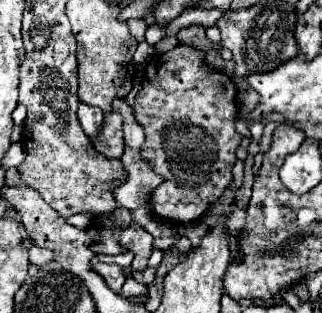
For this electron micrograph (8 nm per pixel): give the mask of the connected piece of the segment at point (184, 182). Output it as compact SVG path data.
M175 46L171 52L157 54L147 64L145 82L135 96L133 112L145 130L141 156L151 162L153 170L163 176L161 186L149 196L149 210L169 222L191 224L197 222L205 210L215 204L223 190L231 184L231 168L235 164L235 150L241 144L241 134L235 130L237 116L237 88L225 72L215 70L205 62L205 52L193 46Z

